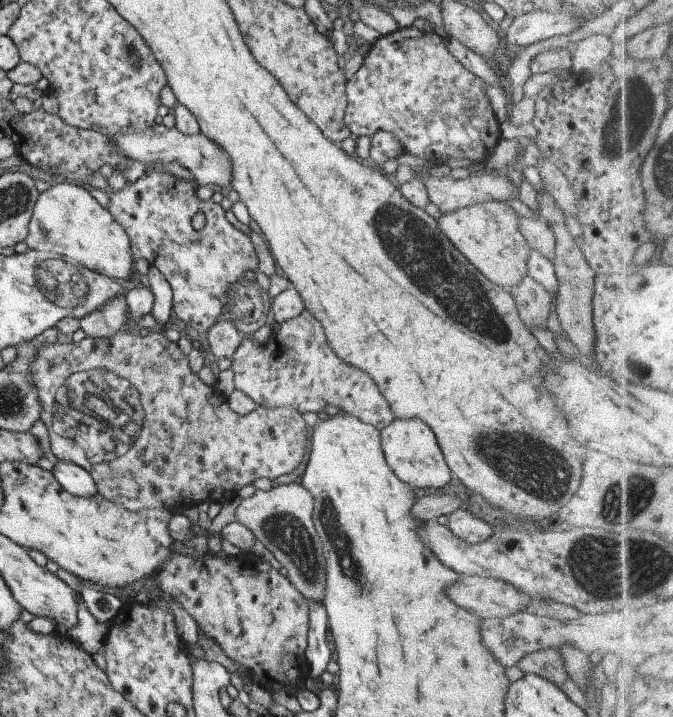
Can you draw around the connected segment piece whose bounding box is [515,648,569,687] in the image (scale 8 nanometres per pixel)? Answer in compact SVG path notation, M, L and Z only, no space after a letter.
M547 648L547 650L525 654L517 660L515 666L521 670L521 673L532 673L541 676L541 678L555 684L557 687L563 682L569 681L565 670L563 670L559 649Z

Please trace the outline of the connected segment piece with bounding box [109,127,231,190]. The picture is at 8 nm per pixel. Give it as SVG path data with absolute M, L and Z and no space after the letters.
M150 127L143 132L117 132L115 136L109 136L111 144L129 158L129 162L141 162L151 164L169 164L177 162L191 174L192 180L200 187L220 187L226 190L231 182L231 162L227 152L223 152L215 142L207 140L203 134L181 134L175 129L166 129L161 134L153 132Z

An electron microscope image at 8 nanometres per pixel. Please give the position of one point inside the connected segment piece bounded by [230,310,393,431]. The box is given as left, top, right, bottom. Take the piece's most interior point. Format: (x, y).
(295, 368)

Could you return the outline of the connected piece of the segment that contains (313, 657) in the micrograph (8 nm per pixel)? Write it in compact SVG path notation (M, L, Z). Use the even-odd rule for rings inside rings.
M319 602L308 606L308 634L306 637L305 660L308 662L308 676L315 679L324 672L327 663L333 658L331 647L325 641L325 630L328 629L324 607Z

